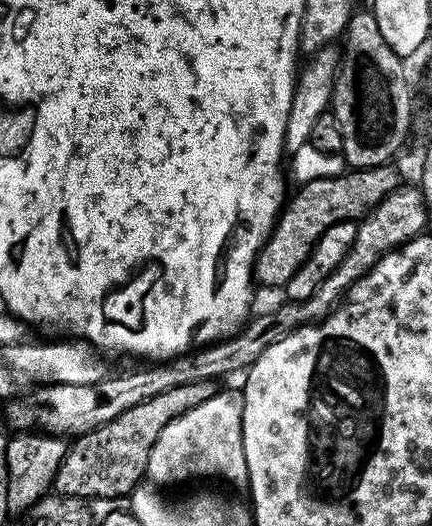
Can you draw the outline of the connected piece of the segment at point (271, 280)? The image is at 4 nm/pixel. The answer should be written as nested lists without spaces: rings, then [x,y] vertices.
[[[384,164],[355,168],[350,172],[302,183],[297,189],[299,191],[292,198],[290,195],[286,199],[283,209],[279,211],[279,219],[271,229],[271,235],[255,258],[254,281],[263,286],[286,287],[289,276],[301,268],[317,240],[321,240],[325,228],[333,228],[333,224],[338,222],[366,218],[374,206],[385,200],[385,196],[400,189],[399,174],[393,167]]]

